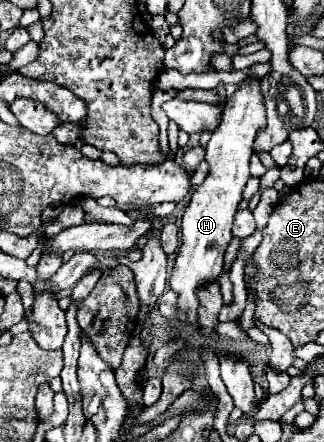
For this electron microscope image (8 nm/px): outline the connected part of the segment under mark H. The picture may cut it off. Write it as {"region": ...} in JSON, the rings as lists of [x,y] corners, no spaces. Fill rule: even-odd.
{"region":[[[247,76],[237,92],[227,98],[223,106],[223,120],[219,128],[211,134],[207,142],[205,160],[211,170],[201,186],[195,188],[191,202],[183,214],[181,222],[181,248],[175,260],[175,268],[169,278],[169,288],[179,294],[179,306],[187,312],[187,322],[197,326],[197,288],[207,284],[209,280],[219,278],[223,270],[223,254],[231,242],[231,226],[233,216],[237,212],[237,204],[241,202],[241,192],[249,180],[249,158],[253,154],[253,142],[265,124],[265,104],[259,88],[259,78]]]}

